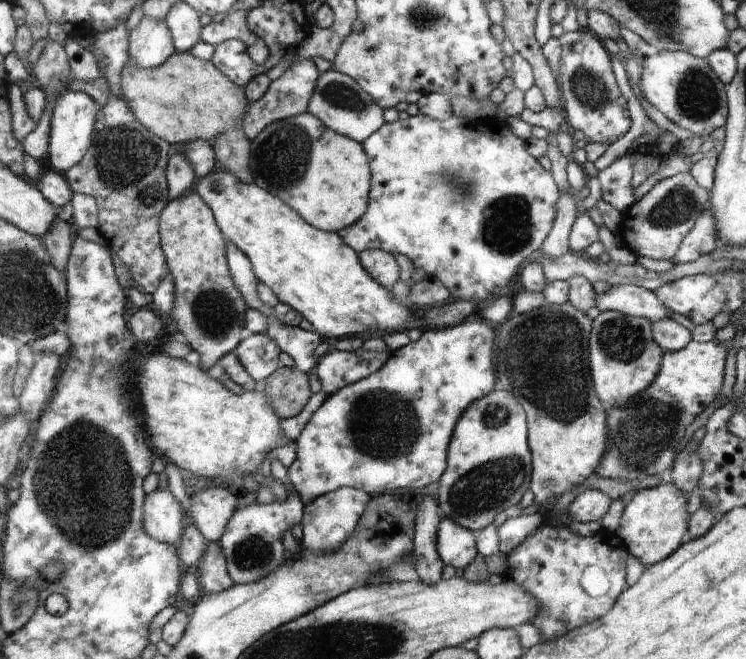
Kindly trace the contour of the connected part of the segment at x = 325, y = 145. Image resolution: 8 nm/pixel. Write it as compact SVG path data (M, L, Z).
M308 112L282 121L274 121L273 124L266 126L257 138L250 141L249 162L252 181L257 186L262 190L268 190L270 194L277 195L306 223L317 227L318 230L338 233L340 230L348 229L364 216L368 208L372 176L363 144L332 131L320 119Z

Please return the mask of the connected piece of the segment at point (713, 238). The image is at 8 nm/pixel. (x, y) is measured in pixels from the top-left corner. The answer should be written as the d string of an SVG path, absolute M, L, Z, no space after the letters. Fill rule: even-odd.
M706 210L698 217L692 232L682 242L681 250L677 251L677 258L672 258L670 262L674 265L690 263L721 247L722 244L718 240L718 230L714 226L716 226L714 216L710 210Z

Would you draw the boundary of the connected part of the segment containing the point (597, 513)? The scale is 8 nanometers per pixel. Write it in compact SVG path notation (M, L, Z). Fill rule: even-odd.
M586 490L574 498L567 509L568 518L571 521L587 523L601 522L608 512L611 499L600 490Z

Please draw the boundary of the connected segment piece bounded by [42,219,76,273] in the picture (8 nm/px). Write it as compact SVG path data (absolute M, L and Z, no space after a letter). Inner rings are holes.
M61 219L54 226L53 230L42 238L45 247L49 250L48 261L53 264L53 268L64 273L70 260L70 246L72 246L73 232L76 229L71 222Z

